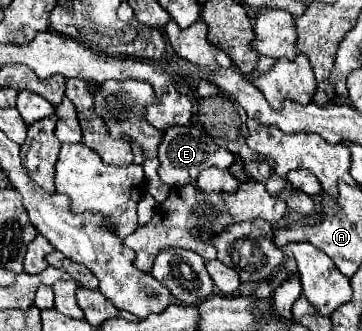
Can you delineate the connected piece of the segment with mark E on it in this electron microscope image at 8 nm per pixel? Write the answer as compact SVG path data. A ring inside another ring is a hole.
M171 126L165 130L163 140L159 144L159 178L169 184L171 188L177 186L185 186L197 180L197 176L201 174L201 170L207 170L211 166L217 168L229 168L233 164L233 154L229 150L219 148L213 138L209 138L209 134L205 134L203 130L199 130L197 126Z

